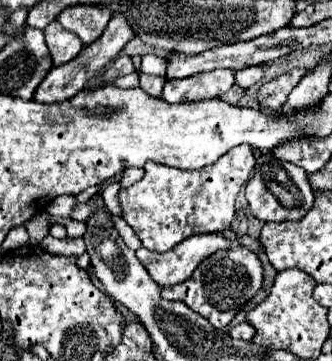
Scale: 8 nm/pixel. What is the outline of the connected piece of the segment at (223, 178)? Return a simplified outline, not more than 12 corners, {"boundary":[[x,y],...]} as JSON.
{"boundary":[[237,145],[195,171],[147,163],[119,193],[159,253],[221,233],[255,153]]}

